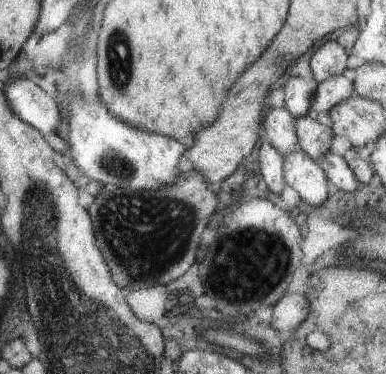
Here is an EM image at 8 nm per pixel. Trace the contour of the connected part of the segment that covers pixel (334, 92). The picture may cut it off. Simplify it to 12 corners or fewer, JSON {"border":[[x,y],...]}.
{"border":[[343,74],[316,83],[310,109],[327,111],[352,93]]}

